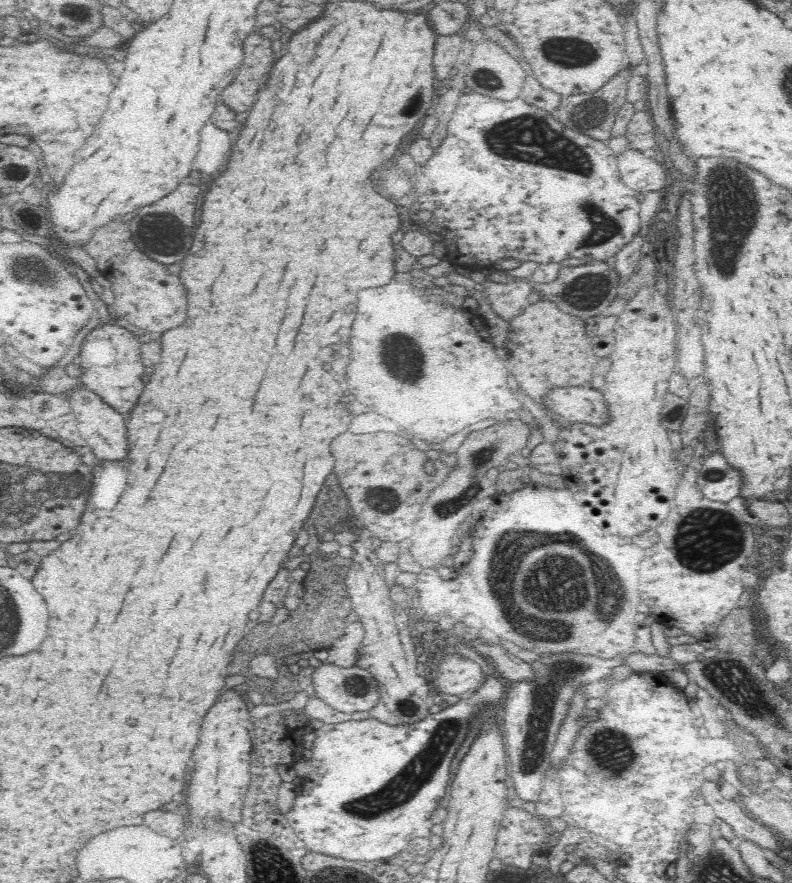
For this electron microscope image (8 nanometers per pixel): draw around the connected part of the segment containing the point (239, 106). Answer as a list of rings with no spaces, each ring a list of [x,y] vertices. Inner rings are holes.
[[[252,32],[244,42],[244,62],[238,72],[238,78],[234,82],[234,88],[228,88],[222,92],[222,100],[234,110],[244,112],[250,110],[250,106],[256,102],[256,94],[260,90],[260,84],[264,76],[268,74],[268,68],[272,64],[272,42],[256,32]],[[232,90],[236,90],[236,98],[232,96]]]

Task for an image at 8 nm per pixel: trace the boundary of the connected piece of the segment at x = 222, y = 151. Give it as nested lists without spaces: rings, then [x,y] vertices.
[[[206,124],[200,130],[200,150],[196,154],[196,170],[204,174],[216,174],[228,160],[230,136],[214,124]]]

